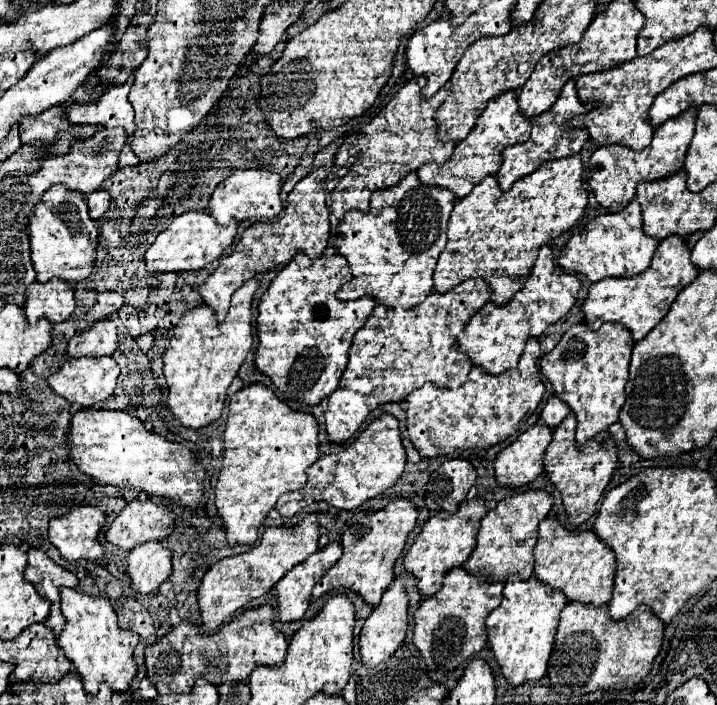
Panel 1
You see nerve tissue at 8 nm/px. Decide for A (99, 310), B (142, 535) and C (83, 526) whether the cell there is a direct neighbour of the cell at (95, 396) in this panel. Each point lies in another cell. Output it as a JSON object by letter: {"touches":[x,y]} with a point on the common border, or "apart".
{"A":"apart","B":"apart","C":"apart"}

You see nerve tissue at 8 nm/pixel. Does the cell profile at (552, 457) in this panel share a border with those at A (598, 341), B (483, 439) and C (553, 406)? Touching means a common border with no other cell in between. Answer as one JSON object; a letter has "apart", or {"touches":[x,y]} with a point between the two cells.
{"A":{"touches":[575,432]},"B":"apart","C":{"touches":[563,420]}}

